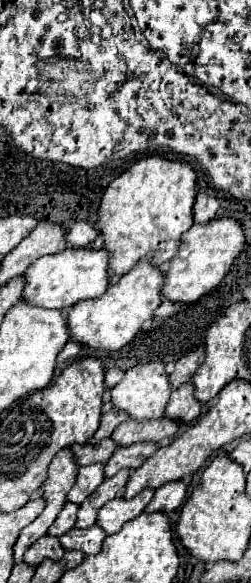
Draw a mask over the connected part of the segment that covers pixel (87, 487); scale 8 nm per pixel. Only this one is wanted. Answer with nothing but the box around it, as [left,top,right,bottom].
[68,465,104,503]

